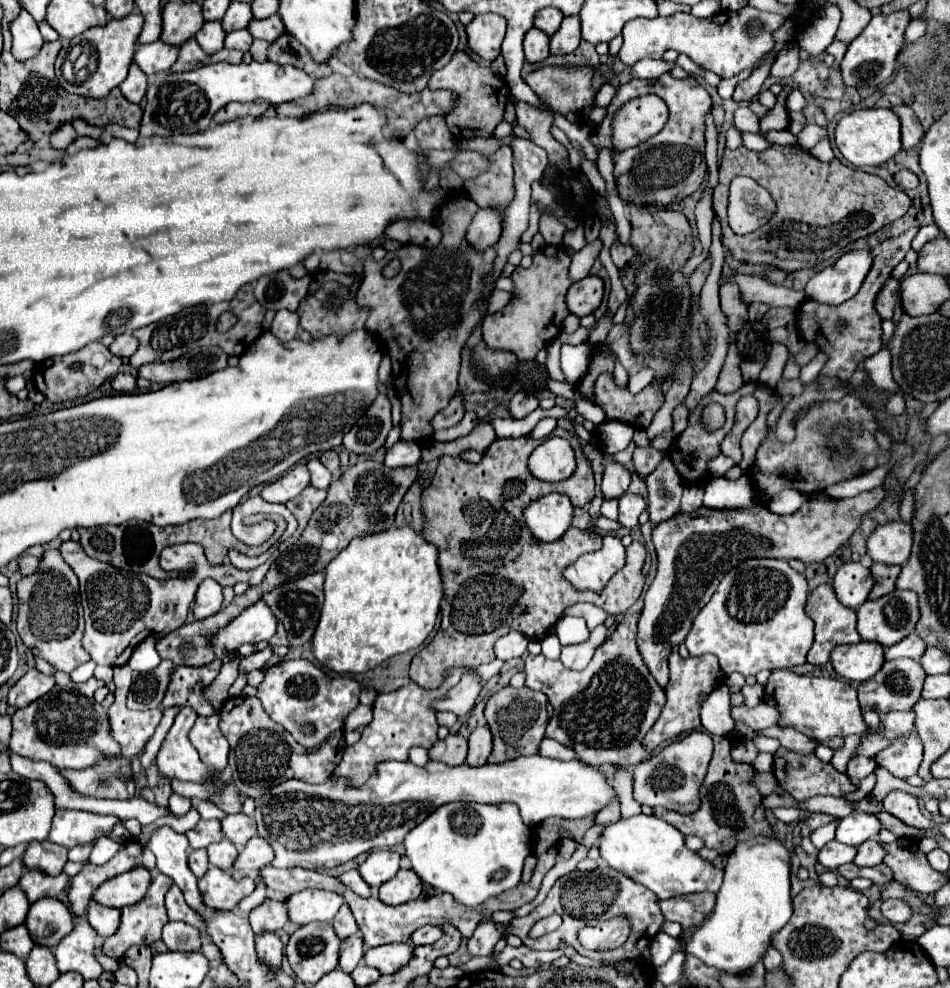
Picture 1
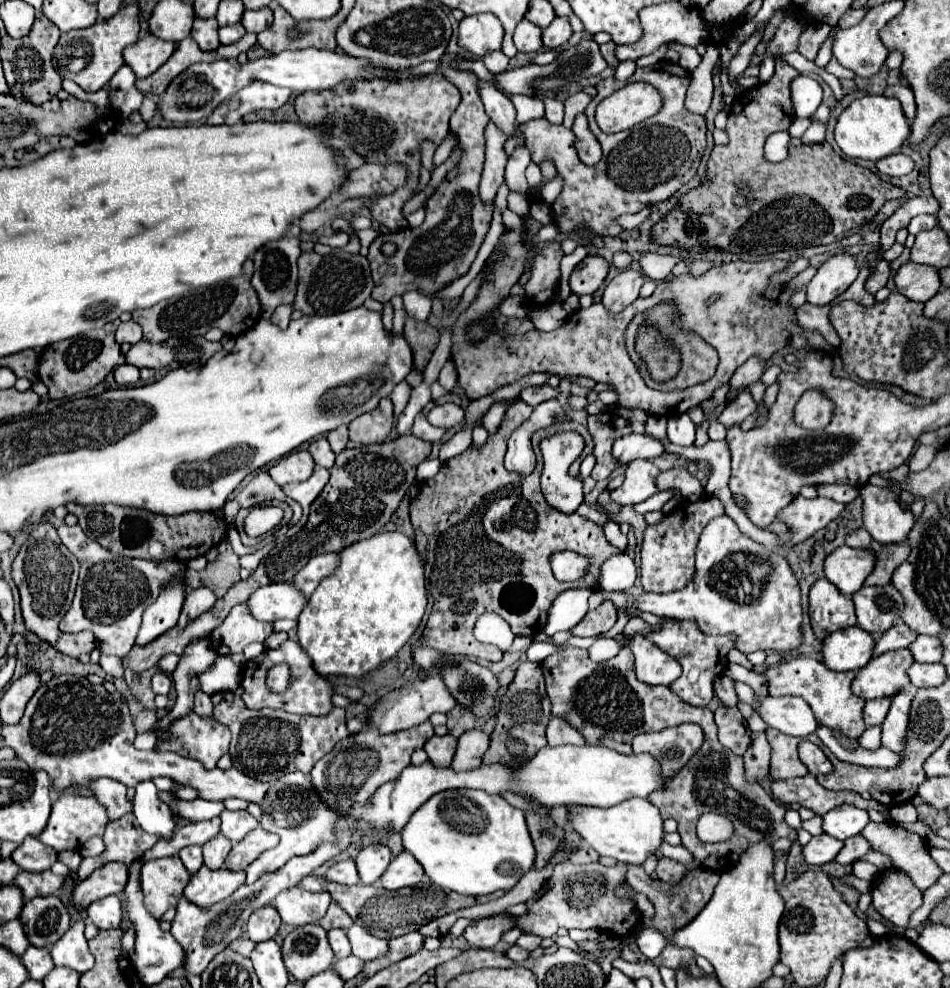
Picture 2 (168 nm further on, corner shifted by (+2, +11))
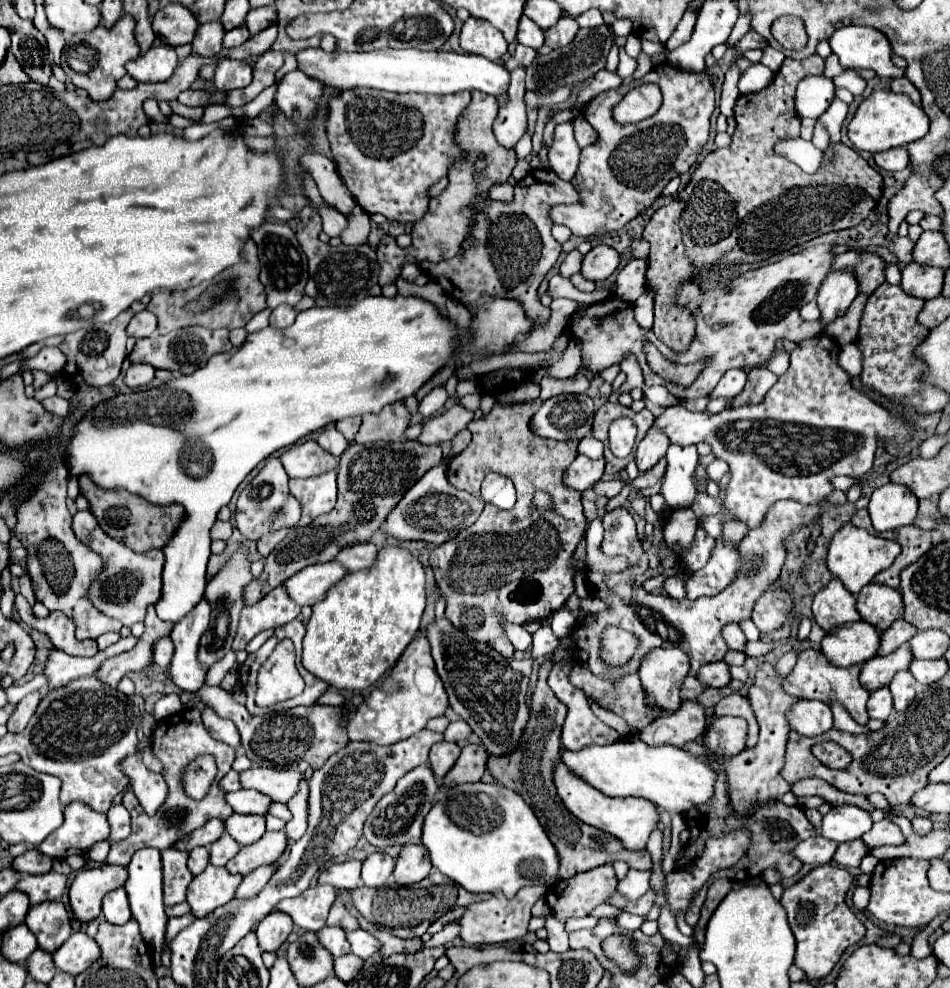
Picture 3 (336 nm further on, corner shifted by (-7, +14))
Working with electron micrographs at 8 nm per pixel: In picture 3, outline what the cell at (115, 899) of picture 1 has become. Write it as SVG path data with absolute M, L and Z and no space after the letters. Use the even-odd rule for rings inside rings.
M103 863L93 869L79 871L69 889L69 903L75 919L81 923L91 923L97 919L101 913L103 897L109 891L123 887L125 879L127 871L121 865Z

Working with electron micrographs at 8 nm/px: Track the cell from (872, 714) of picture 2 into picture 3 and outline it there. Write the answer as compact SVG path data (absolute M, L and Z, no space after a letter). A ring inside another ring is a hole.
M887 687L871 693L871 697L867 701L867 711L869 711L869 717L887 721L887 717L893 713L893 699L891 699L891 693Z

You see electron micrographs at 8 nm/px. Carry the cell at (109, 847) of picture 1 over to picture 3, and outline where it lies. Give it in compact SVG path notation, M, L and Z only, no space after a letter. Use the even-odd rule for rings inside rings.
M101 841L101 843L95 843L93 849L87 853L93 861L97 863L103 863L107 859L107 853L109 853L109 841Z

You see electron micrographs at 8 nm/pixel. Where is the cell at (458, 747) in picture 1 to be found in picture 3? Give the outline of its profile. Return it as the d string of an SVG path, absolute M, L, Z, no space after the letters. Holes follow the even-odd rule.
M441 741L437 745L431 747L431 753L429 753L429 767L435 775L437 781L441 781L449 769L455 765L457 757L461 753L461 747L457 743L447 743L447 741Z

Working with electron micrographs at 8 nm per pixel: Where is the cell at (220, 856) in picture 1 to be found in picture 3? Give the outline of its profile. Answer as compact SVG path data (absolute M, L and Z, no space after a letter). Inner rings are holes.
M223 833L223 835L219 837L219 841L209 847L211 865L215 865L215 867L225 867L225 863L227 863L235 853L239 853L239 849L241 849L239 843L237 843L233 837L229 837L227 833Z

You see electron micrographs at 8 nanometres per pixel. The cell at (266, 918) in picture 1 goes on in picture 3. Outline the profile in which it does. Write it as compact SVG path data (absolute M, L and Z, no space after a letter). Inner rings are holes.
M281 911L269 913L255 929L261 951L277 951L291 935L291 917Z

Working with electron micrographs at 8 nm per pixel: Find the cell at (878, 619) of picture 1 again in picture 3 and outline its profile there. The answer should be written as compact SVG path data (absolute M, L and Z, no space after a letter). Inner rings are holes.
M869 583L857 597L857 611L863 621L871 623L879 631L885 631L895 619L903 617L903 599L897 589Z

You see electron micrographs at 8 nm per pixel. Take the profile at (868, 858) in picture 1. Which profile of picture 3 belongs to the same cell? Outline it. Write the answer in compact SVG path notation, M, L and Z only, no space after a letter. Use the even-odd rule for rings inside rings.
M861 839L847 841L845 845L837 845L837 851L833 855L833 863L843 865L843 867L859 867L859 863L865 855L867 855L867 849Z

